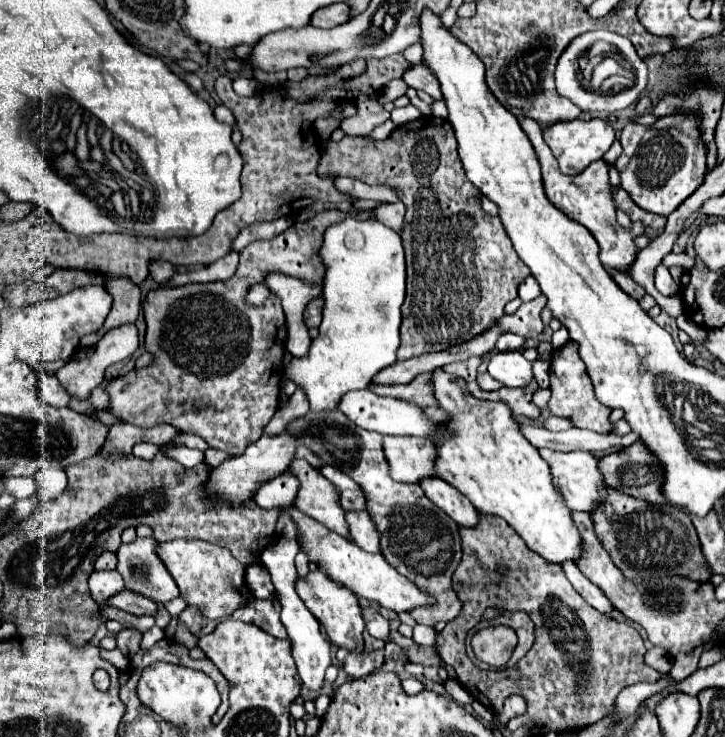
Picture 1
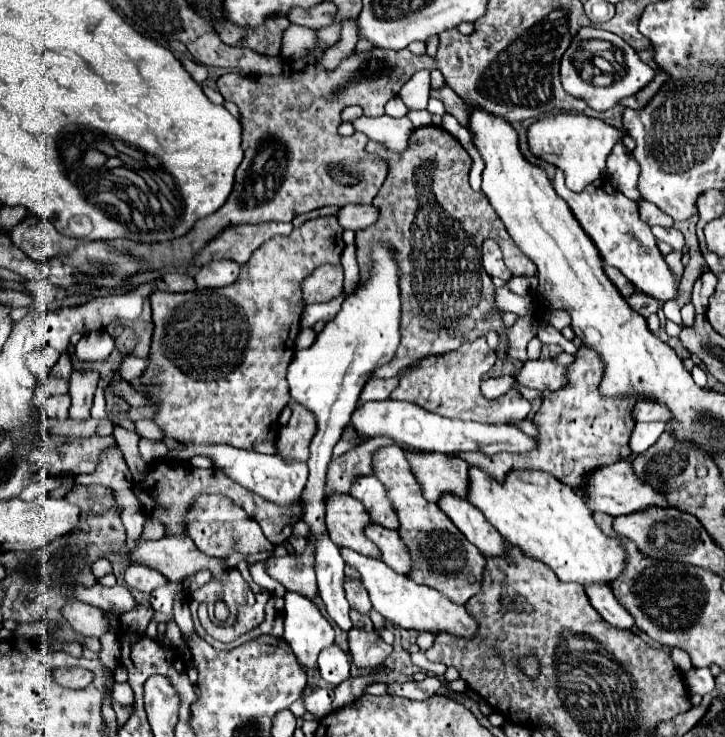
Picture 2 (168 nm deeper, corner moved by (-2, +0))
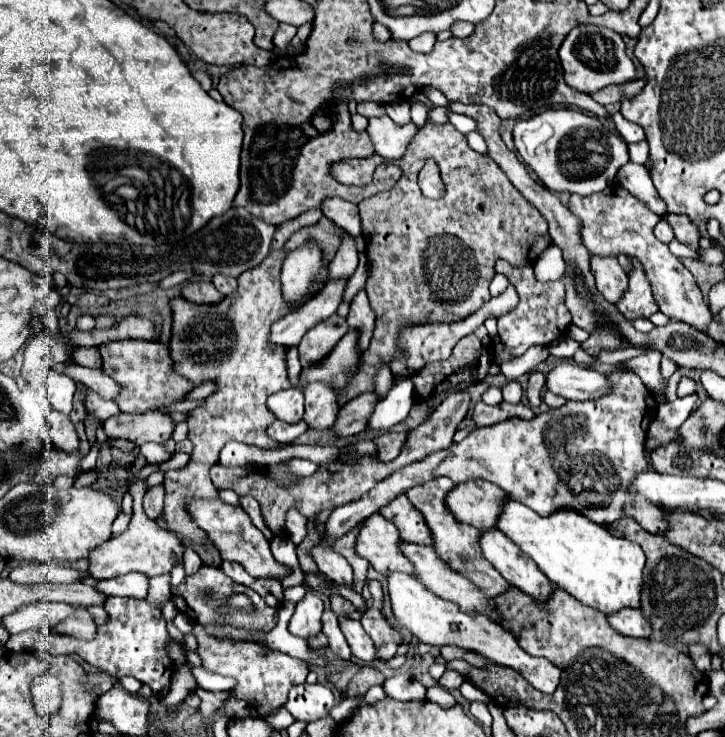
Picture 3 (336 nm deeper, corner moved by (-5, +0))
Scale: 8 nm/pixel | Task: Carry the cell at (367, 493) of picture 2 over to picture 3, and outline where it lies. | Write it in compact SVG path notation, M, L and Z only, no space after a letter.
M400 495L396 497L390 505L386 505L380 515L388 521L392 521L402 537L410 543L418 543L418 545L426 545L430 547L432 545L432 533L422 517L422 513L408 501L406 495Z

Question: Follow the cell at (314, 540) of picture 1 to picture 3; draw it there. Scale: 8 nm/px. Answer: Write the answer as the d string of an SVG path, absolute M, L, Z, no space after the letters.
M390 573L388 589L390 589L392 611L394 611L398 625L410 629L418 641L428 643L428 645L436 645L436 647L456 645L456 647L472 649L472 651L492 659L498 665L504 665L504 667L518 671L538 691L542 691L542 693L556 691L556 685L560 683L560 669L556 669L556 665L552 665L546 659L532 657L530 653L526 653L518 645L516 637L508 629L502 629L502 625L490 621L484 615L476 615L476 619L474 619L472 615L460 611L460 607L456 603L446 601L442 597L436 597L430 589L420 585L420 581L416 581L416 577L406 575L406 573Z

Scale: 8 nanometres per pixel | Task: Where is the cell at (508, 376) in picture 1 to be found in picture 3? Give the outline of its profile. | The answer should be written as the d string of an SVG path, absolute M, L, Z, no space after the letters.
M558 363L546 377L546 387L556 395L572 401L598 399L610 393L608 377L592 367L580 367L576 363Z

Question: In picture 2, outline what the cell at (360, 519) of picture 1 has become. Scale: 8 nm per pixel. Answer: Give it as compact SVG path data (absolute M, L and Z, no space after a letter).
M369 523L365 527L365 537L371 539L381 549L381 559L393 571L397 571L397 573L407 573L409 571L411 559L409 559L409 553L405 549L405 545L401 543L395 529L385 529L383 525Z

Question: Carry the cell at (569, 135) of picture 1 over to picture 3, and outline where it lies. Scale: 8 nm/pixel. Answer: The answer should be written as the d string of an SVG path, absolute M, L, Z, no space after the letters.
M548 109L530 119L520 119L514 125L512 137L514 137L514 145L520 153L520 157L524 159L526 165L532 167L532 171L538 175L542 185L548 187L550 191L558 191L558 193L562 193L562 191L576 193L576 195L598 193L616 179L620 165L626 165L630 159L628 145L624 139L614 135L610 129L606 129L606 125L598 117L586 115L584 111L578 111L578 109Z

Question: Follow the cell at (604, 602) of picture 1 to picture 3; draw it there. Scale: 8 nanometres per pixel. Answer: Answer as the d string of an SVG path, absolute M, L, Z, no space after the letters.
M622 609L620 613L608 615L608 623L626 637L636 637L636 639L648 639L652 633L652 625L644 619L642 611L638 609Z

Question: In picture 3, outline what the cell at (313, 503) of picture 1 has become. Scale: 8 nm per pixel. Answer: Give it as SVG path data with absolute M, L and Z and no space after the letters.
M380 513L368 517L356 541L356 553L370 561L370 565L384 577L392 571L414 575L414 565L408 563L408 557L400 553L400 531L396 525L386 521Z

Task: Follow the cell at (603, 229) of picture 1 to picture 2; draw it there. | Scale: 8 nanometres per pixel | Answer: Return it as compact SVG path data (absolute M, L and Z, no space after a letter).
M555 169L553 189L557 191L557 195L561 199L565 199L565 203L571 207L571 211L577 217L577 221L581 223L581 227L593 239L605 265L617 267L639 291L643 291L659 301L675 299L675 295L677 295L675 277L669 271L663 255L657 249L651 227L639 219L635 201L617 193L613 189L613 185L603 177L589 183L581 193L573 193L571 189L567 189L565 175L561 173L561 169Z

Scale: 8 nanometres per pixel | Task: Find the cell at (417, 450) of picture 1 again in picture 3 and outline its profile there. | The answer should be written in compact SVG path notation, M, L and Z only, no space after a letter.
M466 481L448 493L446 505L458 521L488 531L496 529L498 517L508 499L508 493L488 481Z

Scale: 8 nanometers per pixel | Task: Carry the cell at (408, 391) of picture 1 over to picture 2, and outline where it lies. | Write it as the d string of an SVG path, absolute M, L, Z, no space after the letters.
M485 337L461 345L461 349L445 353L445 355L431 355L423 361L415 363L415 369L407 373L399 387L391 393L391 399L403 399L419 403L421 407L441 415L441 417L455 417L463 421L479 421L479 423L509 423L509 421L521 421L529 415L531 403L523 399L519 391L507 391L499 399L487 399L483 397L479 383L481 377L493 367L495 363L495 351L487 345Z

